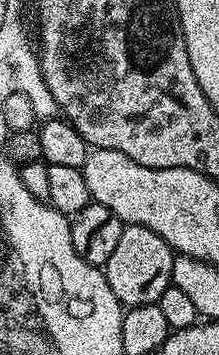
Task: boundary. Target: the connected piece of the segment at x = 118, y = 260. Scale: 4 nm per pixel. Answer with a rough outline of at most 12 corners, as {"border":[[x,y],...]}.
{"border":[[125,225],[103,272],[122,306],[155,305],[175,250]]}

